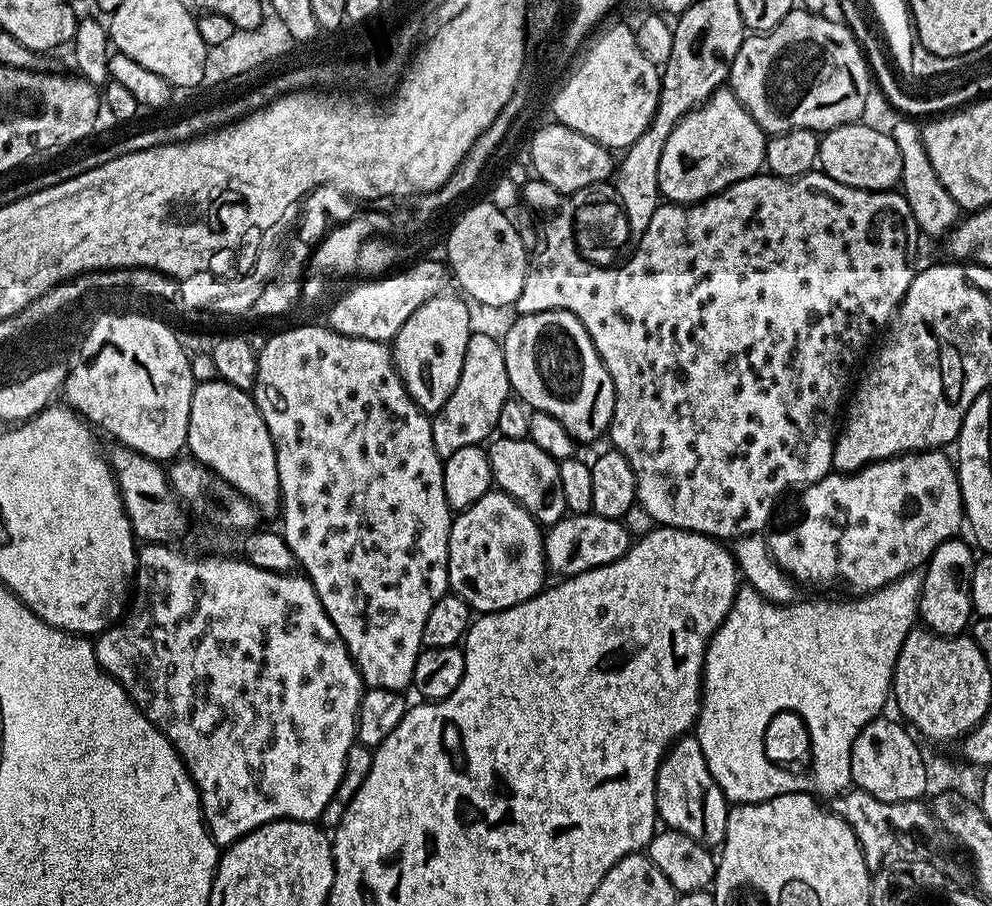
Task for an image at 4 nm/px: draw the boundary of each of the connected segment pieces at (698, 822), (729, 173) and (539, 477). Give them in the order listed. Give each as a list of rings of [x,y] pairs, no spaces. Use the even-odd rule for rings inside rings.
[[[695,735],[681,736],[665,751],[656,775],[656,815],[663,827],[686,834],[699,844],[720,846],[724,843],[729,807],[728,799],[714,782],[714,774],[710,774],[710,766],[706,766]]]
[[[721,86],[698,108],[693,108],[681,118],[666,146],[662,146],[662,158],[658,158],[658,186],[661,197],[674,204],[696,204],[707,196],[715,196],[734,182],[757,175],[765,167],[764,146],[766,134],[754,122],[754,118],[742,106],[742,102],[732,92],[731,87]]]
[[[500,436],[487,445],[486,451],[492,467],[492,478],[499,491],[512,496],[541,526],[551,526],[564,519],[568,507],[562,494],[562,481],[558,478],[560,466],[556,459],[546,454],[546,450],[538,450],[530,438],[519,440]]]

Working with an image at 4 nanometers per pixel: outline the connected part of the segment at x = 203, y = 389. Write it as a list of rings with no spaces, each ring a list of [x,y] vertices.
[[[219,378],[195,385],[190,398],[190,426],[187,451],[191,459],[205,464],[228,485],[241,492],[249,504],[272,516],[281,511],[278,458],[270,430],[249,393]]]

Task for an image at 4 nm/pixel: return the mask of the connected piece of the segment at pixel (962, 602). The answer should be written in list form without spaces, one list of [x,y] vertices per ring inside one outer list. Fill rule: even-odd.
[[[953,538],[942,542],[932,551],[932,556],[923,569],[924,581],[920,595],[918,620],[923,627],[938,636],[958,636],[973,623],[974,613],[970,598],[970,582],[974,563],[974,548],[967,539]]]

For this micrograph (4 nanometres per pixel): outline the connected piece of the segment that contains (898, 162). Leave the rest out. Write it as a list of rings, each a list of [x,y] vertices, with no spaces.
[[[864,123],[843,124],[820,136],[819,171],[824,172],[830,178],[834,178],[834,182],[842,182],[842,186],[850,186],[858,190],[887,192],[895,189],[901,183],[903,174],[902,154],[899,152],[898,146],[895,145],[894,138],[889,136],[887,131],[879,132],[878,129],[871,128],[870,125]]]

